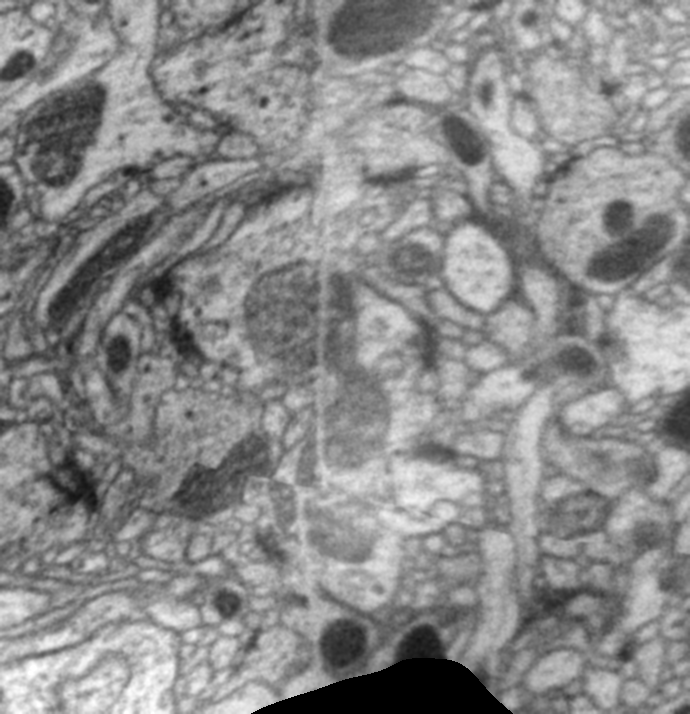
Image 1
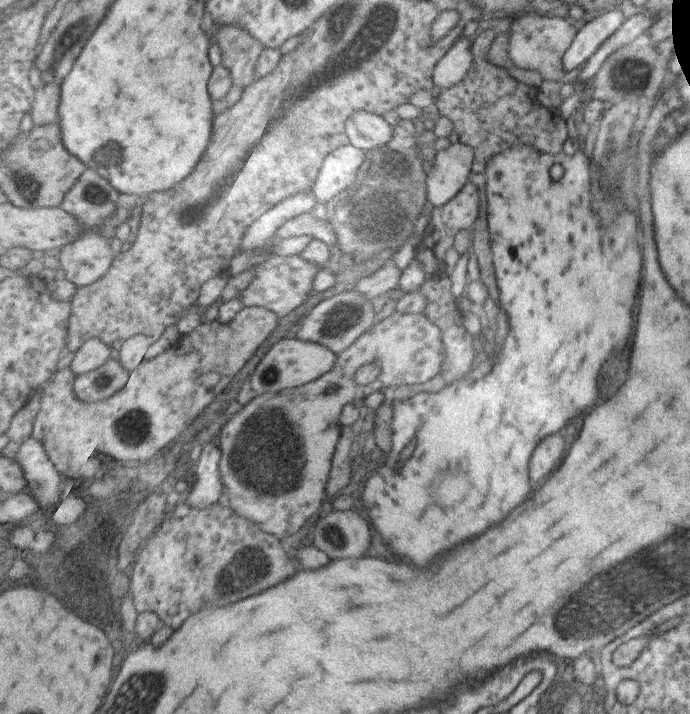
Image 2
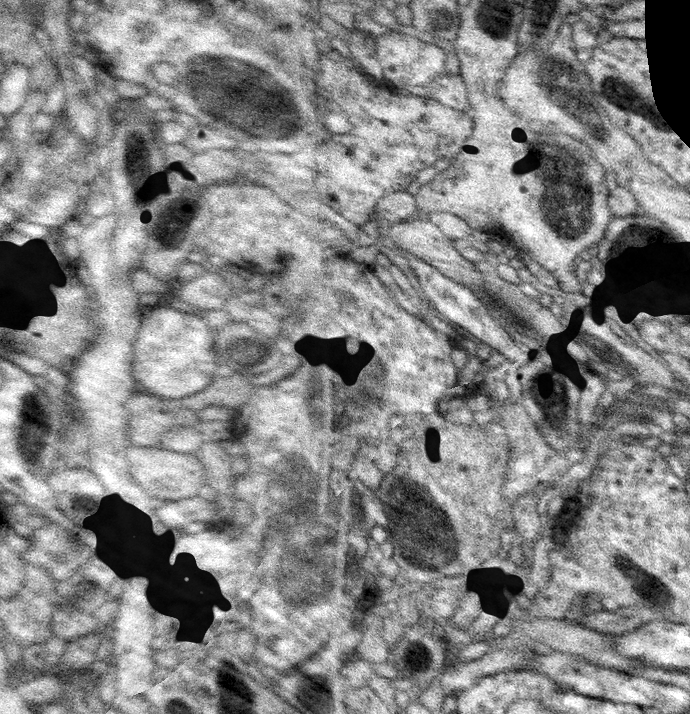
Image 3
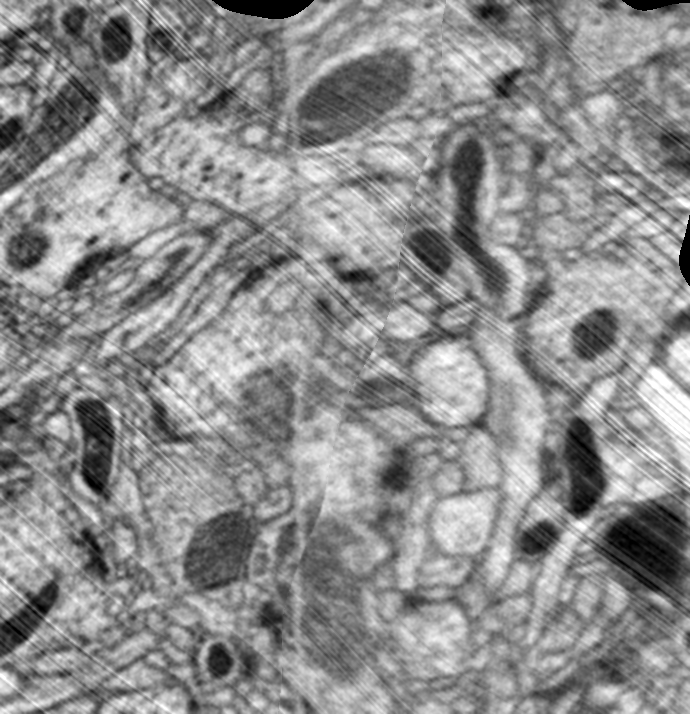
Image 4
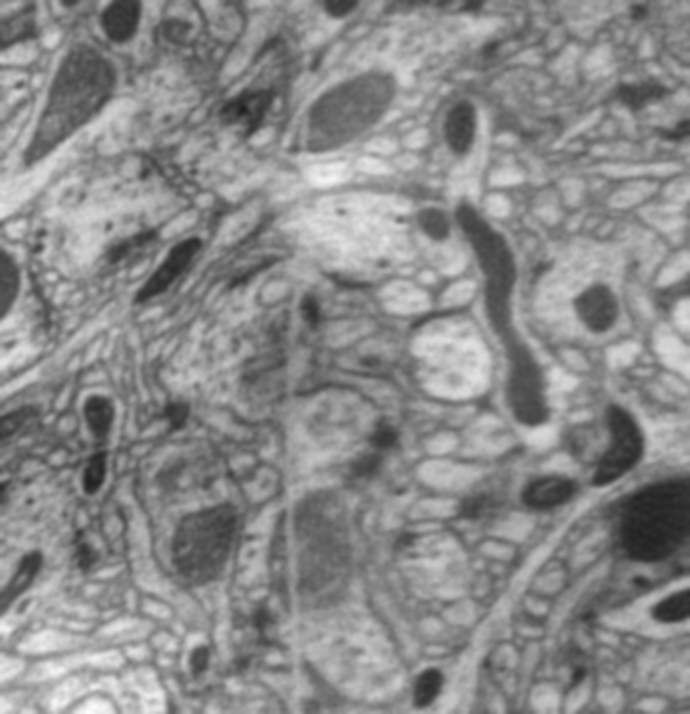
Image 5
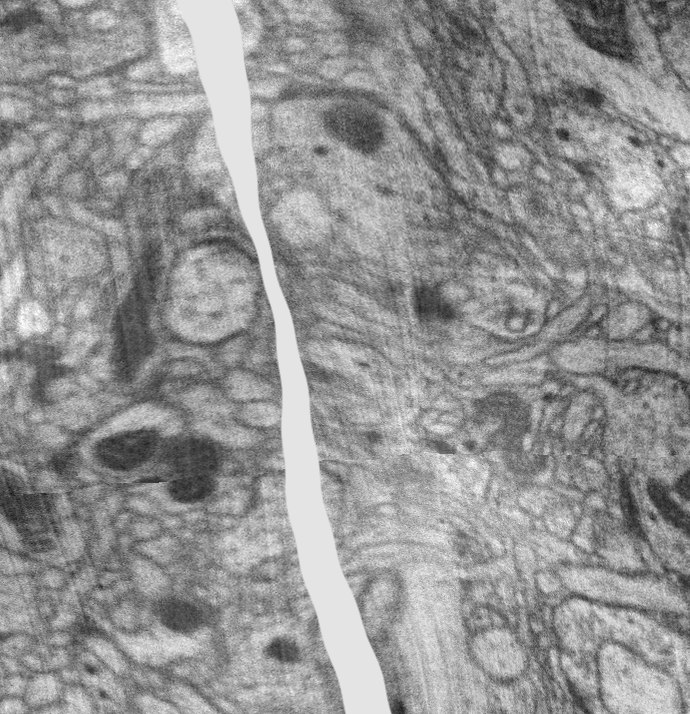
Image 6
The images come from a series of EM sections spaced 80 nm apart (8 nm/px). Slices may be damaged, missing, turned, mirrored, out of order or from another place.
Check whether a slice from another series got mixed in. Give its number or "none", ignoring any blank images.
2

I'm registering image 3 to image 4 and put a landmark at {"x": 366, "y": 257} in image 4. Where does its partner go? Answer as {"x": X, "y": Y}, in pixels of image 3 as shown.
{"x": 260, "y": 255}

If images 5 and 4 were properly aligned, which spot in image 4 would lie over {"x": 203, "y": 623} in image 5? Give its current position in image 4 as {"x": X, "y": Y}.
{"x": 220, "y": 621}

